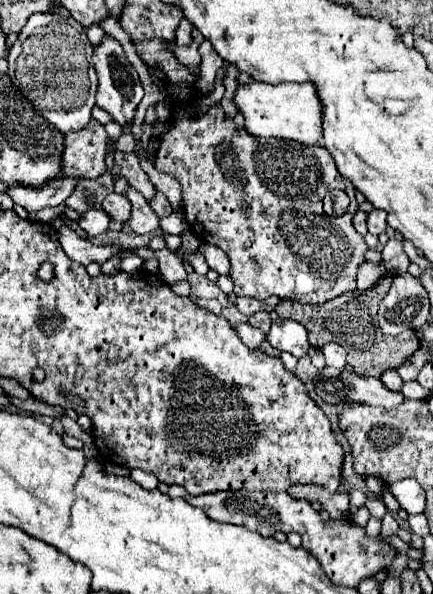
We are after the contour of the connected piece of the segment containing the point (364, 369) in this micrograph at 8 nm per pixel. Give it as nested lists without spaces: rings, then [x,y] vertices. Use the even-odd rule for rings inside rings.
[[[386,276],[374,288],[370,288],[366,292],[354,290],[354,292],[348,292],[334,300],[328,300],[324,304],[318,304],[318,306],[300,304],[294,300],[282,300],[276,306],[276,314],[304,324],[310,334],[310,344],[316,348],[322,348],[326,342],[338,342],[340,346],[344,346],[344,350],[348,352],[348,366],[352,366],[352,370],[356,374],[380,378],[380,374],[384,370],[400,368],[408,360],[408,356],[412,356],[412,352],[416,348],[412,342],[410,350],[408,350],[404,338],[398,338],[398,336],[392,338],[392,336],[384,336],[382,332],[378,332],[376,312],[378,312],[380,300],[388,294],[390,284],[392,284],[392,276]]]

